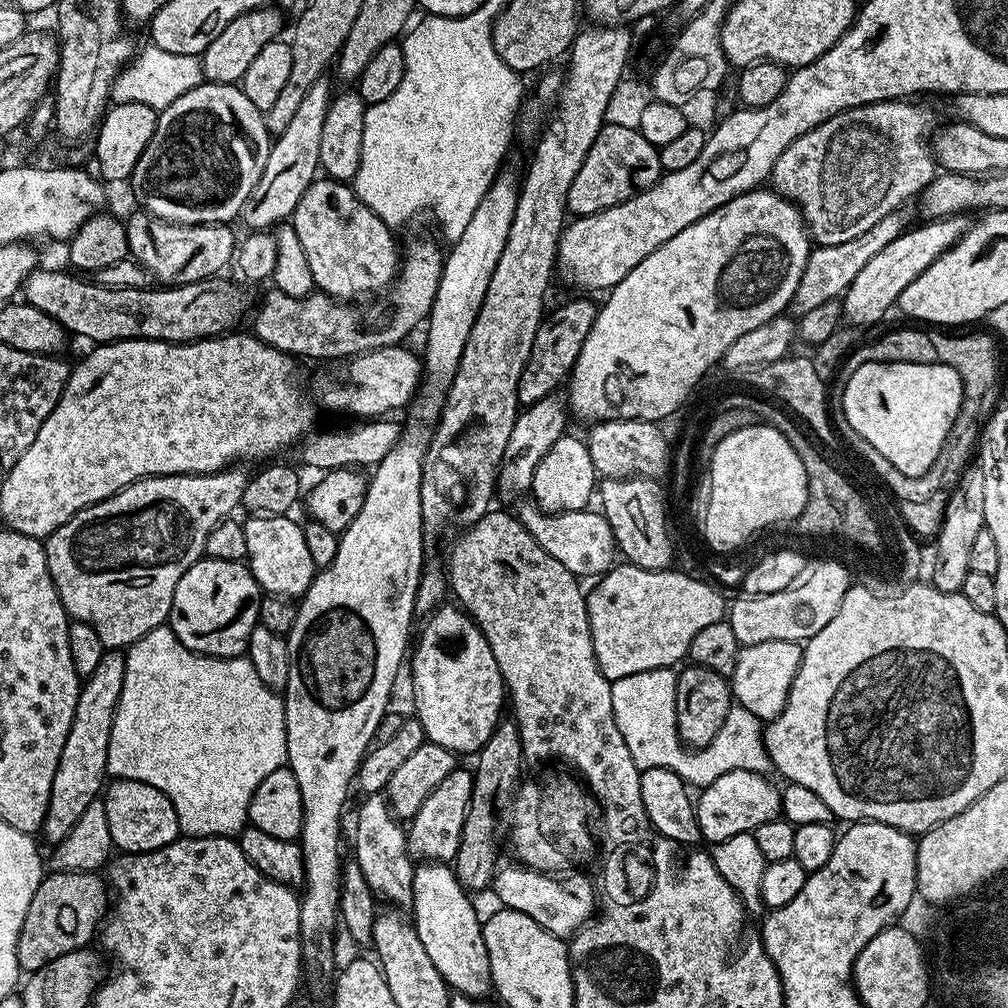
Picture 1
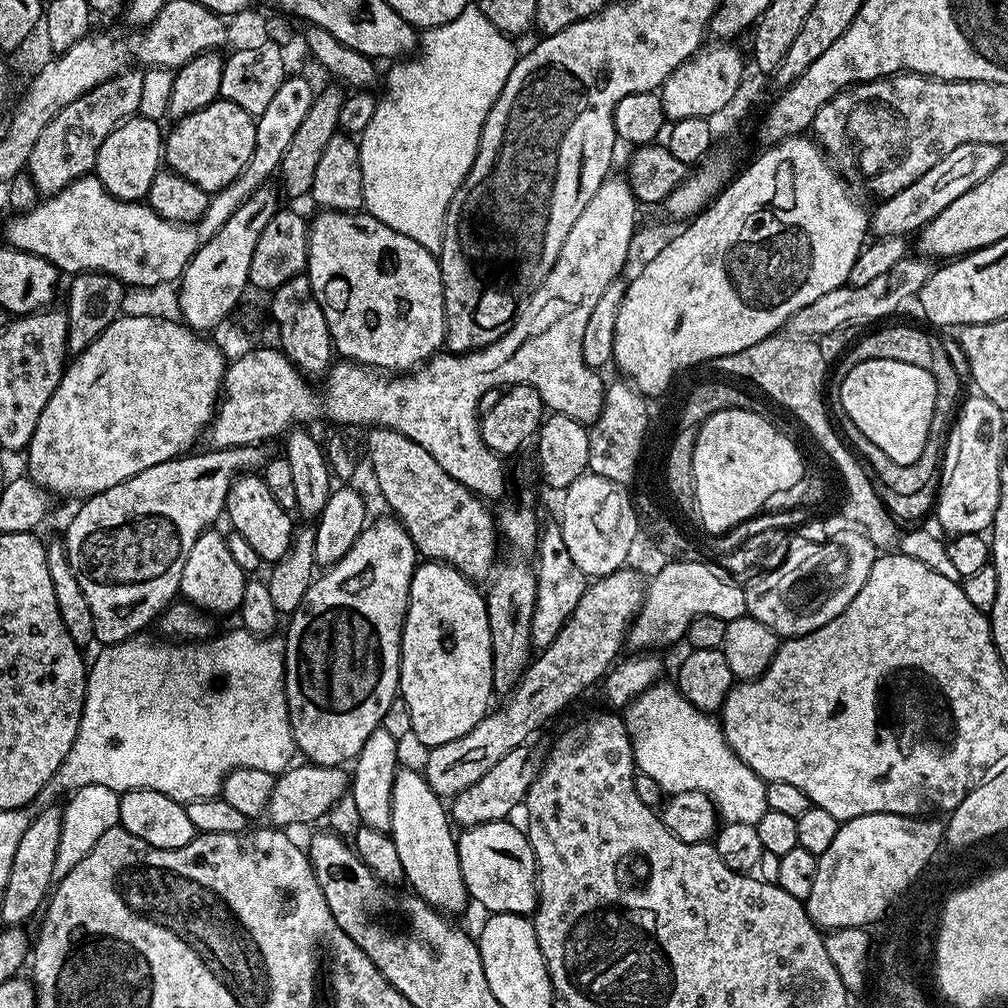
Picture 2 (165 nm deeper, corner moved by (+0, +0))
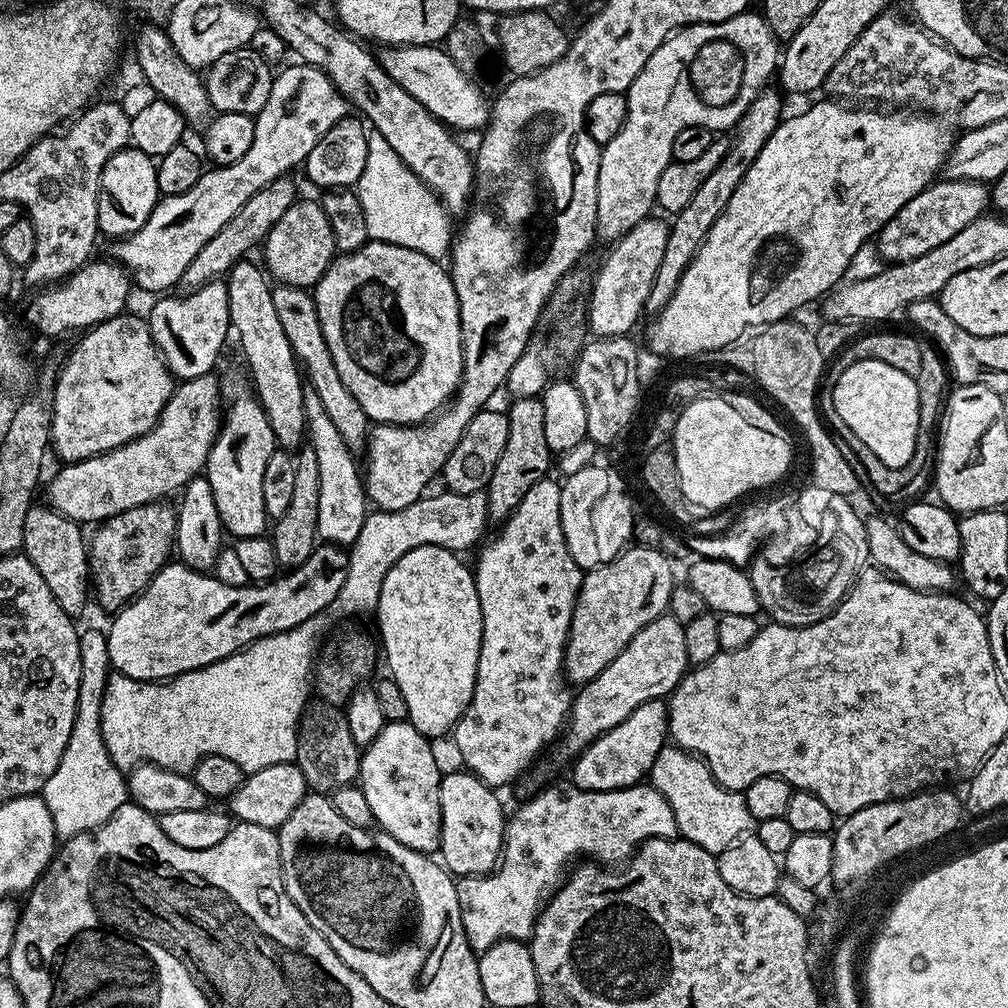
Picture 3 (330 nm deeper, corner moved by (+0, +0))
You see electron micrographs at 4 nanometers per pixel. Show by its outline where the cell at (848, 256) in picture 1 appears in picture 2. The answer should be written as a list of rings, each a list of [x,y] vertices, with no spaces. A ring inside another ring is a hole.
[[[970,142],[950,150],[950,154],[946,154],[946,158],[938,162],[938,166],[930,166],[930,170],[922,174],[922,178],[910,182],[910,186],[906,186],[898,194],[879,201],[881,204],[877,206],[876,212],[874,208],[870,216],[871,235],[883,238],[886,236],[907,237],[908,232],[919,233],[924,225],[929,224],[938,214],[942,214],[942,210],[946,210],[946,206],[954,202],[954,198],[962,198],[966,190],[990,178],[994,169],[999,164],[1005,163],[1004,152],[1005,149],[1001,145],[986,142]]]

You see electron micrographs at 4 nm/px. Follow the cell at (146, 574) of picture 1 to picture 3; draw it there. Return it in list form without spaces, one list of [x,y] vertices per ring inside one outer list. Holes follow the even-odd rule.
[[[168,502],[143,504],[103,521],[93,532],[96,533],[90,536],[90,580],[95,591],[96,588],[100,591],[97,596],[95,593],[94,600],[95,603],[97,600],[108,614],[115,614],[150,583],[160,568],[169,563],[171,556],[168,555],[173,555],[176,539],[176,508],[168,505]]]

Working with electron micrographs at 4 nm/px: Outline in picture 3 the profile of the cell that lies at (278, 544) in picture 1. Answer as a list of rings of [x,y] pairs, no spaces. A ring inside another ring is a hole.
[[[232,384],[229,388],[227,385],[220,433],[212,443],[206,465],[206,475],[210,490],[214,490],[220,521],[224,523],[225,533],[232,538],[265,535],[270,521],[266,506],[262,503],[262,474],[266,471],[270,454],[278,450],[274,430],[270,430],[270,422],[259,400],[253,389],[244,384]]]

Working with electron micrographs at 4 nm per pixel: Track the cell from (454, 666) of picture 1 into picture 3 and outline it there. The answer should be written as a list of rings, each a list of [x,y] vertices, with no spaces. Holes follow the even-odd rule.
[[[418,546],[410,554],[402,554],[386,574],[374,613],[380,627],[378,644],[382,649],[382,660],[388,663],[390,677],[402,690],[408,709],[407,723],[413,724],[422,735],[429,738],[447,737],[462,718],[466,706],[470,706],[478,654],[482,646],[484,619],[478,602],[476,577],[473,569],[463,564],[455,552],[438,546]]]

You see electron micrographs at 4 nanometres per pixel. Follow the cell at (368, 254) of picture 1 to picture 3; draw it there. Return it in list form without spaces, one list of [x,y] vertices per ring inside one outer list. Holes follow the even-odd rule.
[[[369,239],[367,244],[358,250],[345,252],[333,259],[332,265],[322,274],[316,283],[314,299],[318,310],[318,322],[322,326],[322,334],[326,338],[326,346],[330,346],[330,355],[334,358],[334,366],[338,366],[338,378],[346,382],[346,390],[358,398],[358,406],[367,414],[369,421],[377,424],[423,424],[437,415],[456,395],[460,386],[460,375],[464,369],[464,343],[462,342],[462,326],[460,325],[460,307],[458,294],[454,290],[454,282],[447,271],[440,269],[437,261],[426,258],[426,254],[418,254],[409,248],[397,244],[387,244],[381,240]]]

